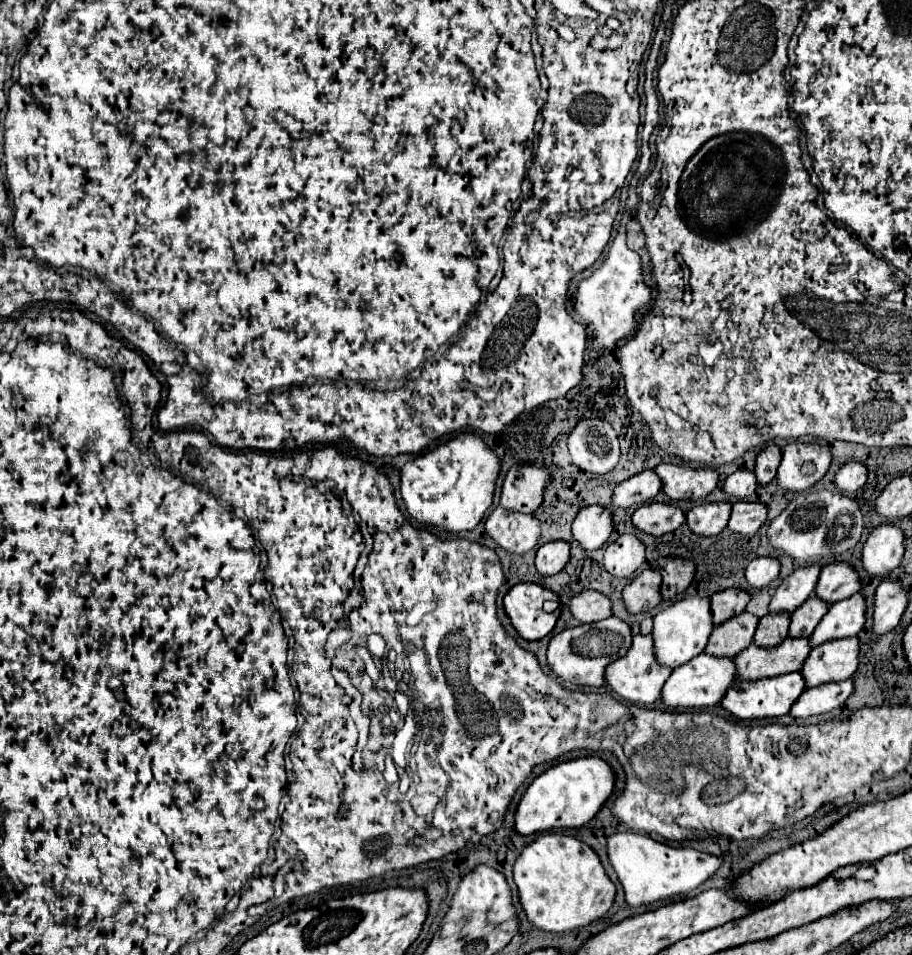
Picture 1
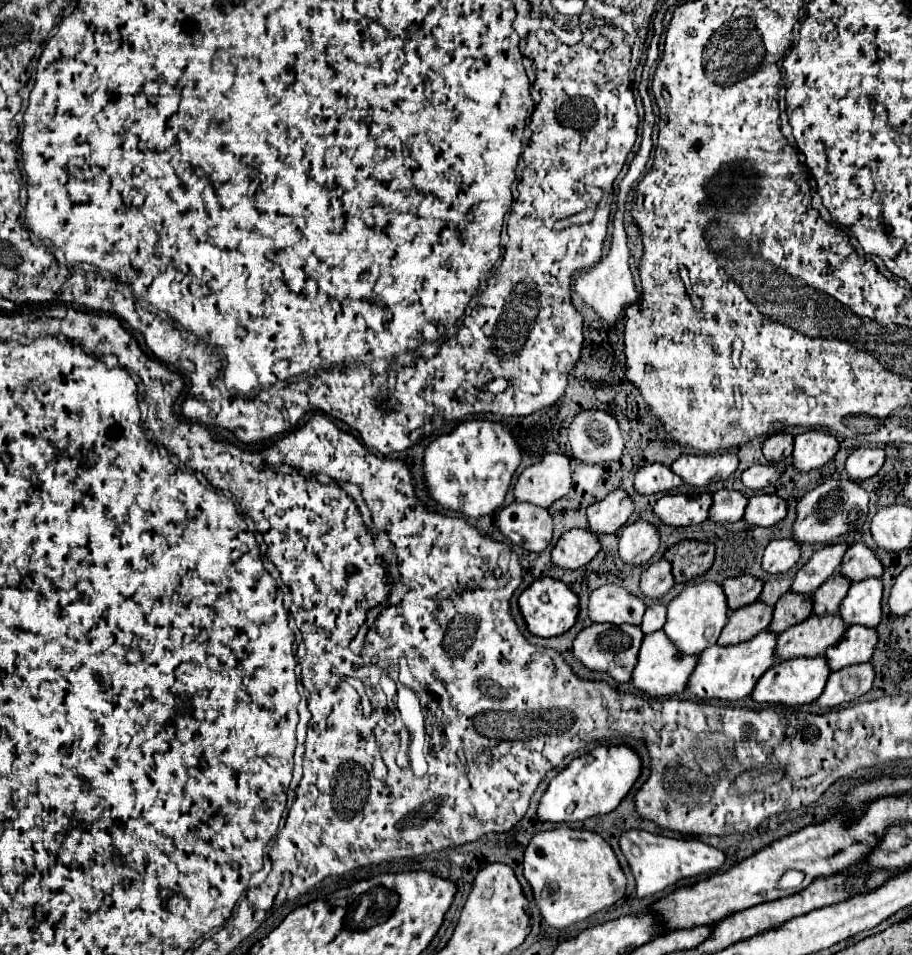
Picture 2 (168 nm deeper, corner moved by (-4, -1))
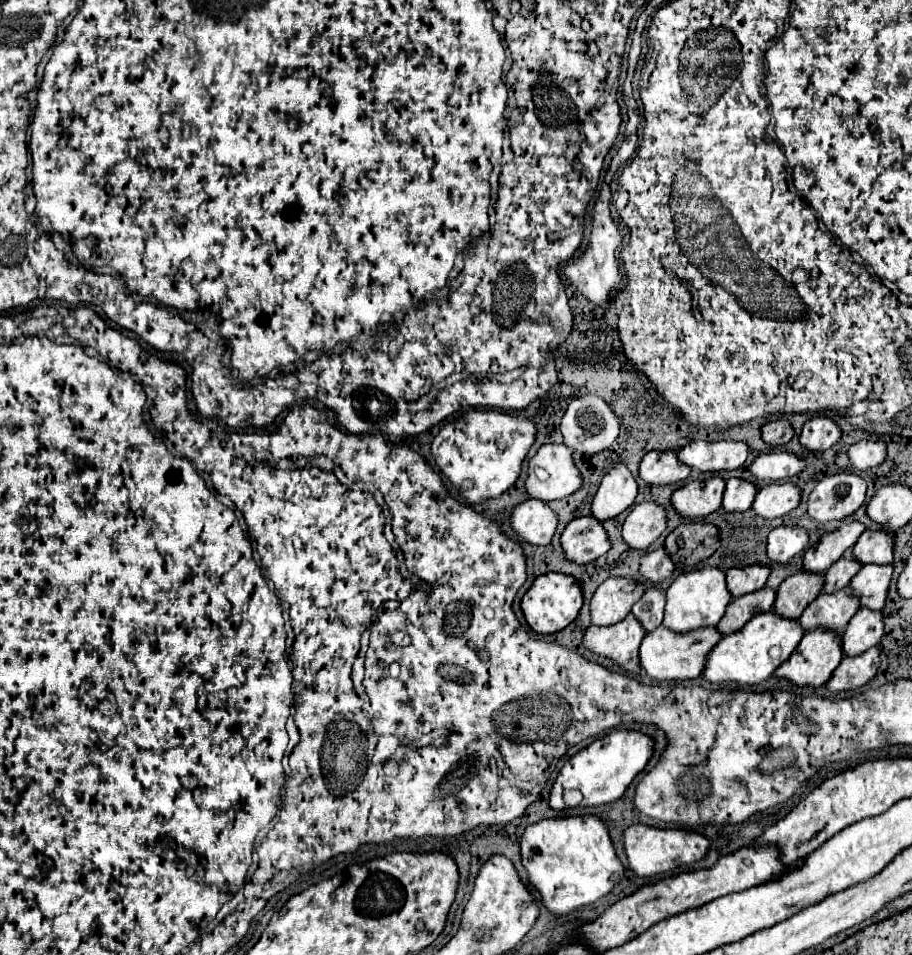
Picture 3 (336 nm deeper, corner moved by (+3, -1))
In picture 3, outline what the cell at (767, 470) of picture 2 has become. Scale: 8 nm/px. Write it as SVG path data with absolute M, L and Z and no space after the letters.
M776 450L772 454L760 454L754 458L750 472L756 480L766 480L766 482L778 482L792 478L804 468L804 462L796 458L794 454L786 450Z

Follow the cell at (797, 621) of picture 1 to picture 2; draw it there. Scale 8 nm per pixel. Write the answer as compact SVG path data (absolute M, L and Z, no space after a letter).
M839 572L833 574L825 584L821 584L813 594L813 614L825 616L835 614L847 596L847 590L851 586L851 580L845 580Z

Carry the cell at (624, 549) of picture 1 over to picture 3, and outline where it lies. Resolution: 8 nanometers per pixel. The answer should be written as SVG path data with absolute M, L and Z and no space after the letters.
M654 502L636 504L622 524L622 538L632 550L648 550L666 528L666 512Z

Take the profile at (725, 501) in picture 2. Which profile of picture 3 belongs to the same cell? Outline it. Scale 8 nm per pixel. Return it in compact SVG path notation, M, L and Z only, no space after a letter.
M732 478L726 482L726 490L724 490L724 498L722 498L722 508L726 512L746 512L756 496L756 486L752 482L746 480L738 480Z

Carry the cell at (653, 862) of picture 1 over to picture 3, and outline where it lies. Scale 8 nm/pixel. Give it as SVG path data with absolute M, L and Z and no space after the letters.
M632 824L622 834L624 840L624 852L630 862L630 870L634 872L634 878L650 878L664 872L672 872L680 866L700 862L706 858L710 842L706 836L686 830L686 828L652 828L646 824Z

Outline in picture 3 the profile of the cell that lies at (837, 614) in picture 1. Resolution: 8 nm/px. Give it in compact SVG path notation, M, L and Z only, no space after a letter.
M862 566L860 572L852 578L848 592L860 600L860 608L868 610L882 610L886 596L888 596L888 584L892 578L892 566Z

